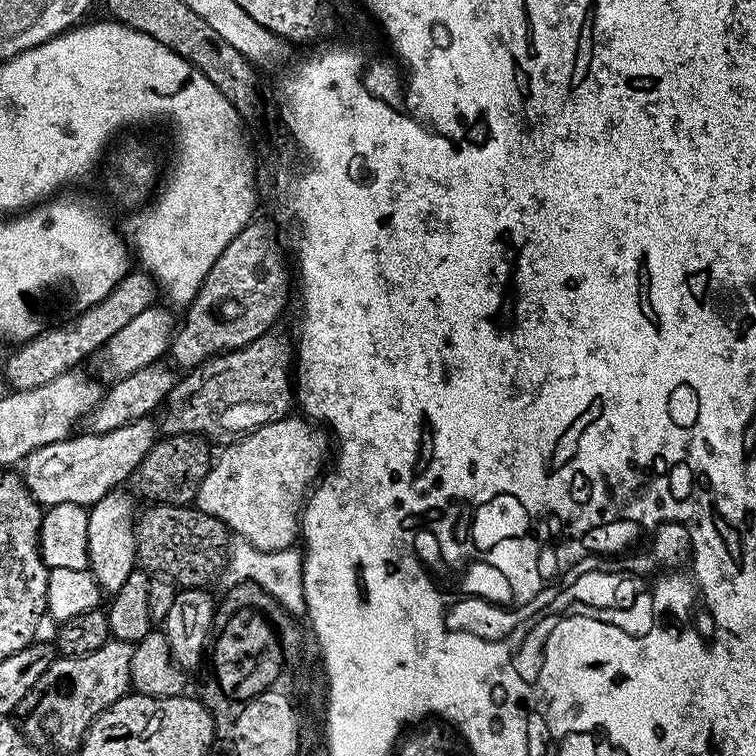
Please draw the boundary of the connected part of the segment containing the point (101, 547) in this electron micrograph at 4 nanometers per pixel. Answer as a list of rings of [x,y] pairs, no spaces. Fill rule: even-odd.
[[[124,490],[108,492],[97,504],[88,508],[88,568],[92,573],[93,579],[108,594],[115,594],[122,586],[122,582],[126,582],[126,578],[130,578],[130,574],[137,571],[138,568],[134,512],[132,516],[133,497],[129,496],[124,493]]]

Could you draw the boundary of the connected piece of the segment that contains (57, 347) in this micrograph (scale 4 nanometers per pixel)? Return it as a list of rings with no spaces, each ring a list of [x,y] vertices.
[[[129,271],[110,290],[110,294],[100,296],[91,308],[85,310],[75,319],[61,323],[42,332],[33,340],[25,340],[8,356],[4,364],[2,376],[7,381],[9,389],[21,392],[22,390],[34,390],[34,386],[46,386],[54,382],[62,374],[73,371],[91,352],[99,353],[130,318],[138,318],[142,310],[153,307],[157,303],[158,285],[147,271]]]

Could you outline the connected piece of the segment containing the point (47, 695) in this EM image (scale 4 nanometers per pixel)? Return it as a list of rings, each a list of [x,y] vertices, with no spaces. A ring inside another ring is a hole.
[[[109,638],[93,653],[56,659],[24,699],[23,707],[28,708],[22,723],[24,735],[37,746],[43,745],[43,740],[49,740],[54,747],[75,753],[94,718],[98,718],[102,710],[114,706],[118,698],[129,695],[132,688],[132,650],[133,645]]]

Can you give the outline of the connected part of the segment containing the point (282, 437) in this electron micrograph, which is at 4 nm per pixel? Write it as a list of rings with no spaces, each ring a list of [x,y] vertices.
[[[297,416],[275,420],[233,439],[229,443],[233,444],[215,457],[198,486],[196,509],[218,518],[233,533],[241,532],[260,552],[283,552],[297,543],[302,505],[325,467],[328,444],[330,452],[329,437],[324,437],[315,423]]]

